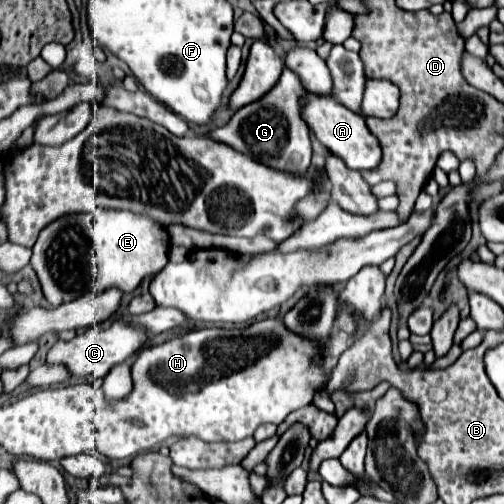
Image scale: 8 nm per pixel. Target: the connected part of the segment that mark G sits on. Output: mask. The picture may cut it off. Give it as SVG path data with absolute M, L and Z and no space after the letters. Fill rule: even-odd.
M283 69L277 85L267 95L239 109L223 127L213 129L209 137L231 145L233 149L241 151L247 157L253 157L263 165L271 165L273 169L287 171L293 175L305 175L311 165L309 127L299 115L301 101L305 95L307 91L303 89L299 77L295 77L291 69Z

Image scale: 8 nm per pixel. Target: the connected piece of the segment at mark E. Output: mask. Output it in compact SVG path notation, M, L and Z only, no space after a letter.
M97 209L95 213L77 213L71 217L61 217L53 221L39 233L39 239L33 247L31 267L37 273L41 291L45 299L59 307L67 301L73 301L89 291L101 291L109 287L121 287L125 293L137 289L143 277L159 273L167 263L167 249L169 249L169 235L163 225L151 221L149 217L139 217L135 213L117 211L117 209Z

